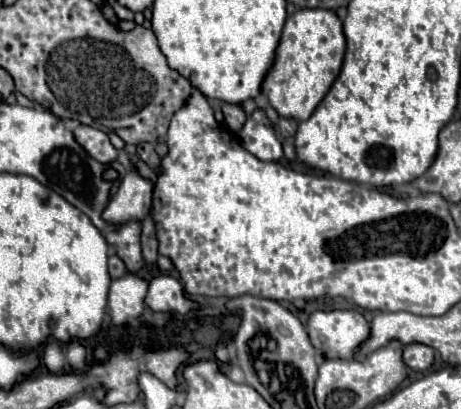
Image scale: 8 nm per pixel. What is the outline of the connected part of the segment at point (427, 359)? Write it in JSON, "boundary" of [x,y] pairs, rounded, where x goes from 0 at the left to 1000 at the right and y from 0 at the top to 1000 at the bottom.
{"boundary":[[[883,844],[874,853],[874,888],[887,907],[922,907],[939,888],[939,853],[926,844]]]}

